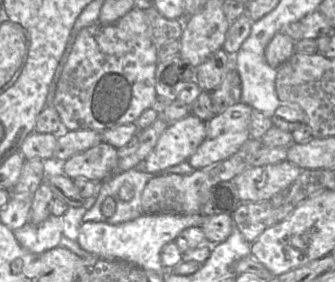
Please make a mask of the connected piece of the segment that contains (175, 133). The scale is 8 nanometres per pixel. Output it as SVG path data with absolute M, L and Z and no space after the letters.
M191 113L170 123L145 159L147 172L158 172L187 161L206 136L206 122Z

